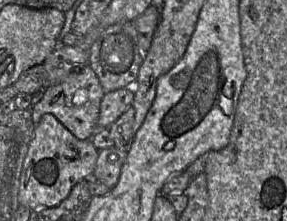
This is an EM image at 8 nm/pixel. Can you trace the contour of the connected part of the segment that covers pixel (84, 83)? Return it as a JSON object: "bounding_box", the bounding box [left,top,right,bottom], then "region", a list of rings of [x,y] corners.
{"bounding_box":[31,65,105,140],"region":[[[89,65],[78,67],[61,82],[43,90],[42,98],[31,106],[32,121],[36,125],[42,115],[52,114],[58,121],[79,140],[91,140],[99,127],[99,108],[105,92]]]}

